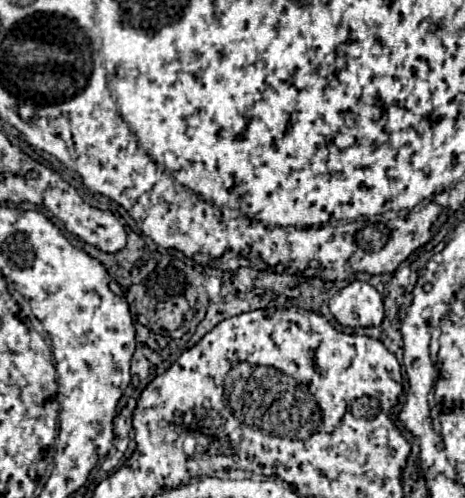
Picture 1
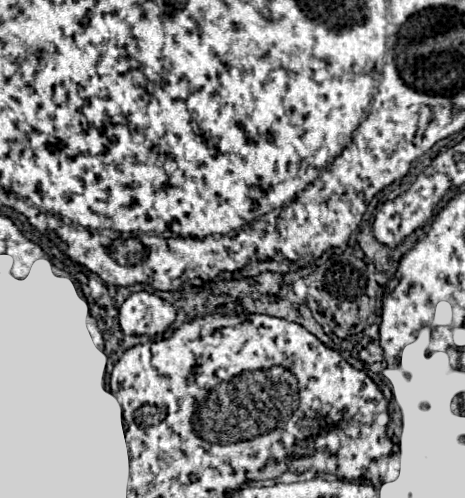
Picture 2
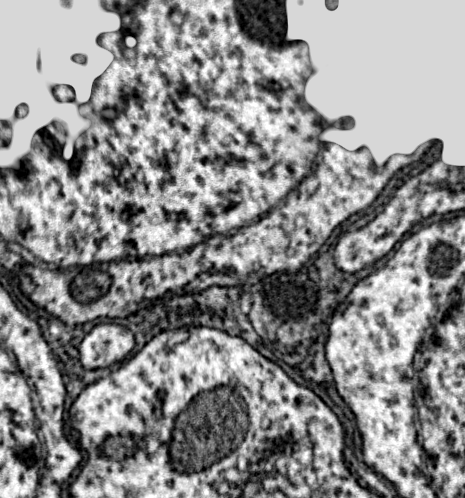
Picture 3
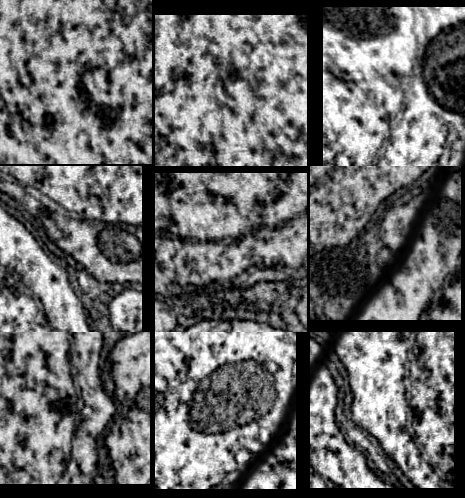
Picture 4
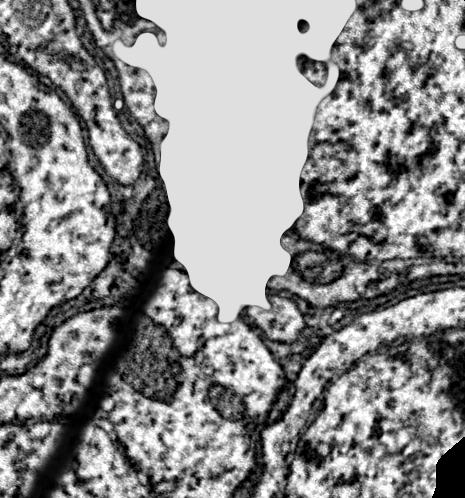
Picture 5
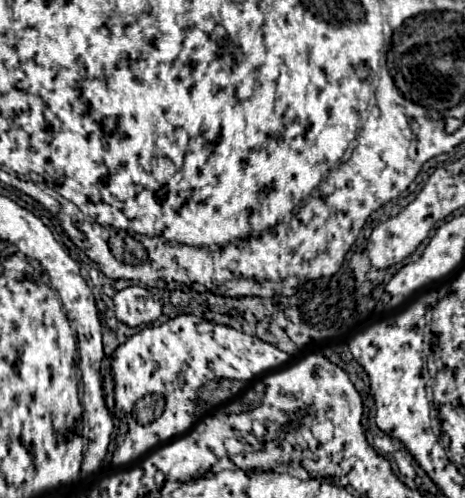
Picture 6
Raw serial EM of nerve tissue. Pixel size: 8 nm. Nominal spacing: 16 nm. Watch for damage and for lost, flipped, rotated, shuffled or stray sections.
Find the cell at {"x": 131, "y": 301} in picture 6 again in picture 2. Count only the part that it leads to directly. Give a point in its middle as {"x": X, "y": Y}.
{"x": 144, "y": 314}

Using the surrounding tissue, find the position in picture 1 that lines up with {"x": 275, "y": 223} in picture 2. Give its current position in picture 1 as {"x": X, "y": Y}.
{"x": 225, "y": 219}

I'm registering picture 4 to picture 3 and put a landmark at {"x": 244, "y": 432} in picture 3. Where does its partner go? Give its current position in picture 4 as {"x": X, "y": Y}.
{"x": 269, "y": 405}

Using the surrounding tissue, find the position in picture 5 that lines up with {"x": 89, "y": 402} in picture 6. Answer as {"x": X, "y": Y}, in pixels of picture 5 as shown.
{"x": 296, "y": 423}

